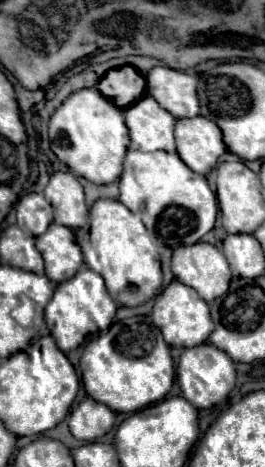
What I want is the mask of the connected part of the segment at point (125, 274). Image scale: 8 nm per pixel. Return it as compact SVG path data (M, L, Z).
M96 200L90 208L89 242L80 243L87 266L102 274L108 294L118 306L140 306L162 286L158 248L168 247L158 236L146 232L142 218L118 200Z

